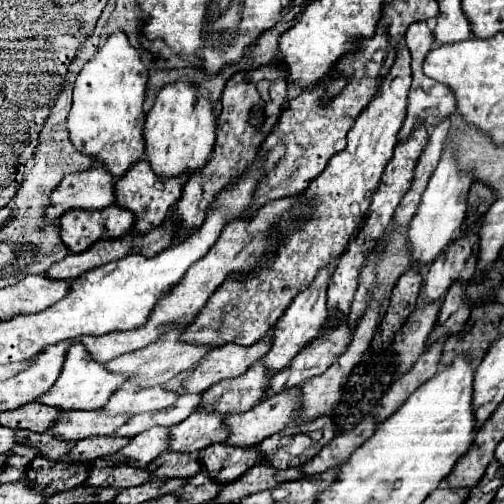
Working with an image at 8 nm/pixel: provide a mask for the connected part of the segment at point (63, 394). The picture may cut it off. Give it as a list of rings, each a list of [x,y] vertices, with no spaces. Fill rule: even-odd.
[[[72,344],[66,354],[66,362],[60,372],[60,378],[46,394],[38,398],[38,402],[60,410],[100,410],[110,398],[110,394],[124,382],[126,378],[122,378],[120,374],[110,374],[102,364],[94,362],[90,354],[86,354],[82,344]]]

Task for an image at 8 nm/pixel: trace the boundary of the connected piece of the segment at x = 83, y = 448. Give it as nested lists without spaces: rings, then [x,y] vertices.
[[[90,436],[82,442],[76,442],[68,452],[68,460],[74,464],[80,462],[94,462],[96,458],[108,458],[114,450],[120,450],[128,438],[114,438],[114,436]]]

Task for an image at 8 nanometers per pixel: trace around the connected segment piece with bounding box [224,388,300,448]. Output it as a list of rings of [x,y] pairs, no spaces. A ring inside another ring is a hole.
[[[288,390],[276,394],[270,400],[262,400],[254,408],[242,414],[232,414],[224,418],[230,436],[226,438],[228,446],[256,446],[264,438],[280,432],[296,418],[296,410],[300,410],[300,390]]]

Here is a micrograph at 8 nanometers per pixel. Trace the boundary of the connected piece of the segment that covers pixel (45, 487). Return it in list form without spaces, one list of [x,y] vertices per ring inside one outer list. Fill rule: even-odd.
[[[36,456],[26,466],[24,478],[44,496],[52,496],[82,486],[82,482],[86,480],[86,470],[90,470],[88,464],[70,466],[70,462],[52,462],[44,456]]]

